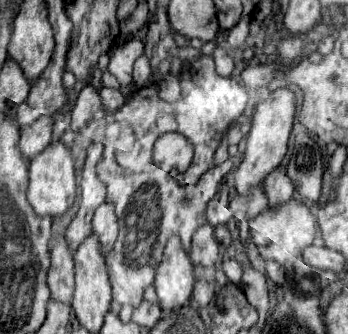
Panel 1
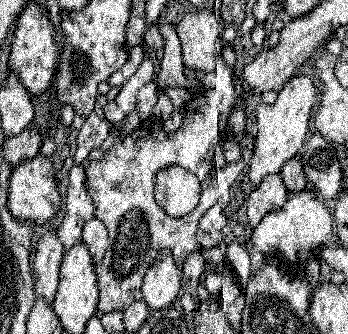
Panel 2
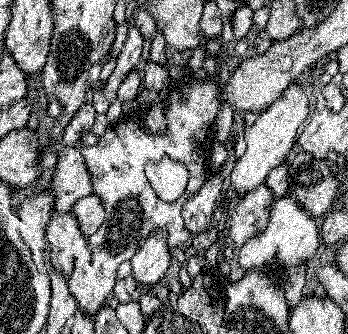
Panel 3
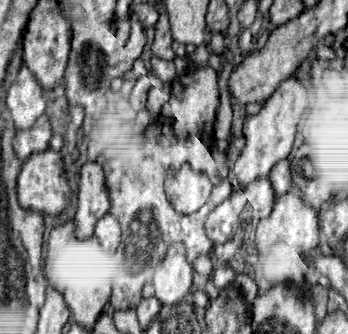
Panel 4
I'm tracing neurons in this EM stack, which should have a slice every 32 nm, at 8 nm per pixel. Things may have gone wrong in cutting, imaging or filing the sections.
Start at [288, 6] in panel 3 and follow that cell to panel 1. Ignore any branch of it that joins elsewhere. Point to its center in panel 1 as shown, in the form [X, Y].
[304, 13]

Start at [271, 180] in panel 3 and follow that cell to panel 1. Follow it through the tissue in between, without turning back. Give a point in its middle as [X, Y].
[278, 187]

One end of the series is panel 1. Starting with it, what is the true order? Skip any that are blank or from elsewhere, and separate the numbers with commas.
1, 2, 4, 3

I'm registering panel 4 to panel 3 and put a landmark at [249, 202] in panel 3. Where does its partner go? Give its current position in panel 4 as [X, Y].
[252, 191]

